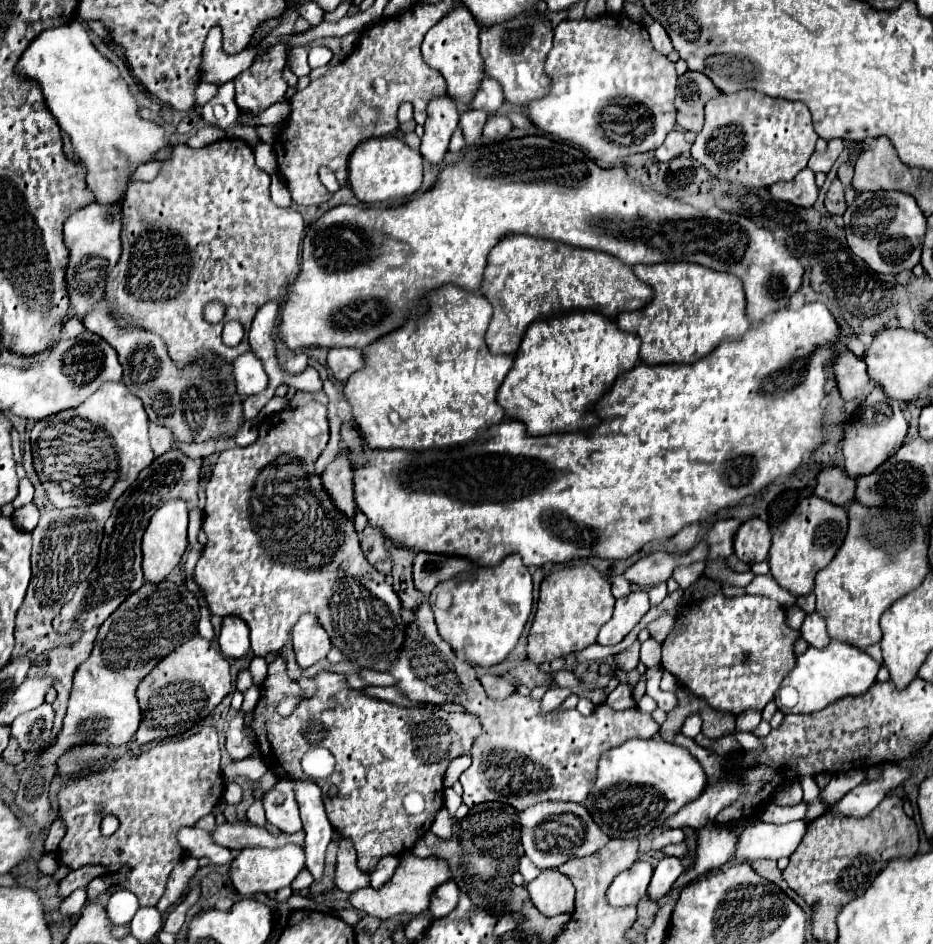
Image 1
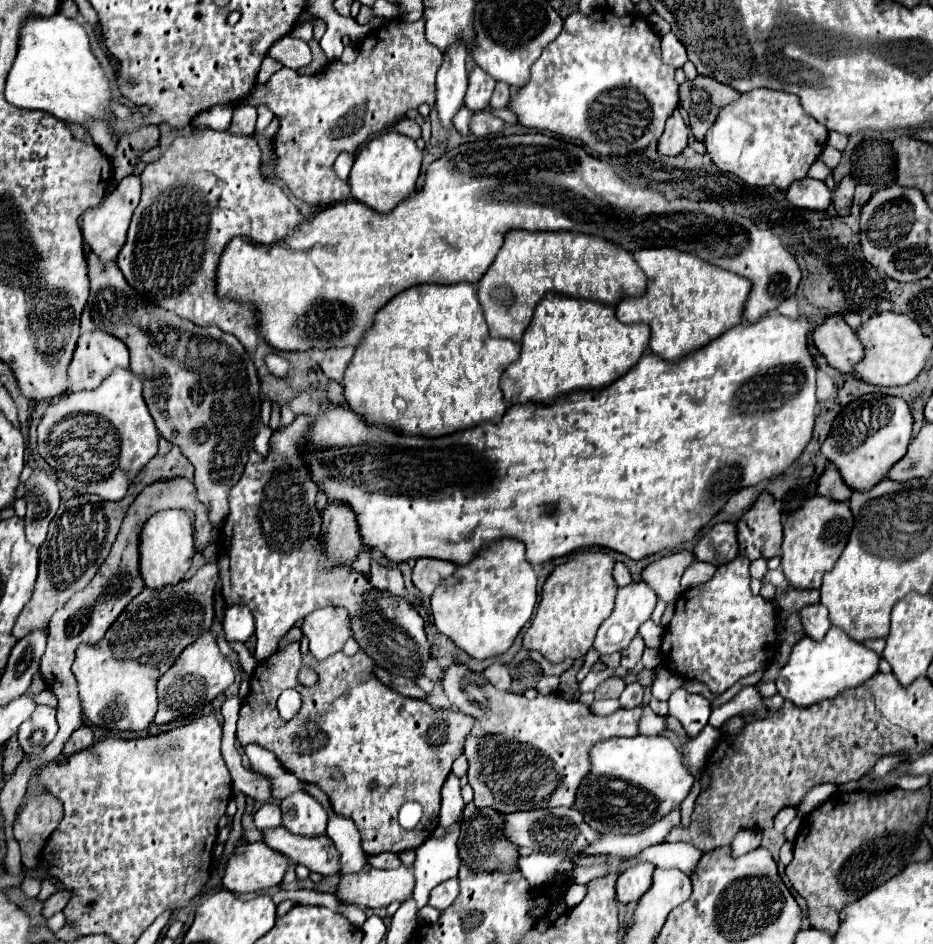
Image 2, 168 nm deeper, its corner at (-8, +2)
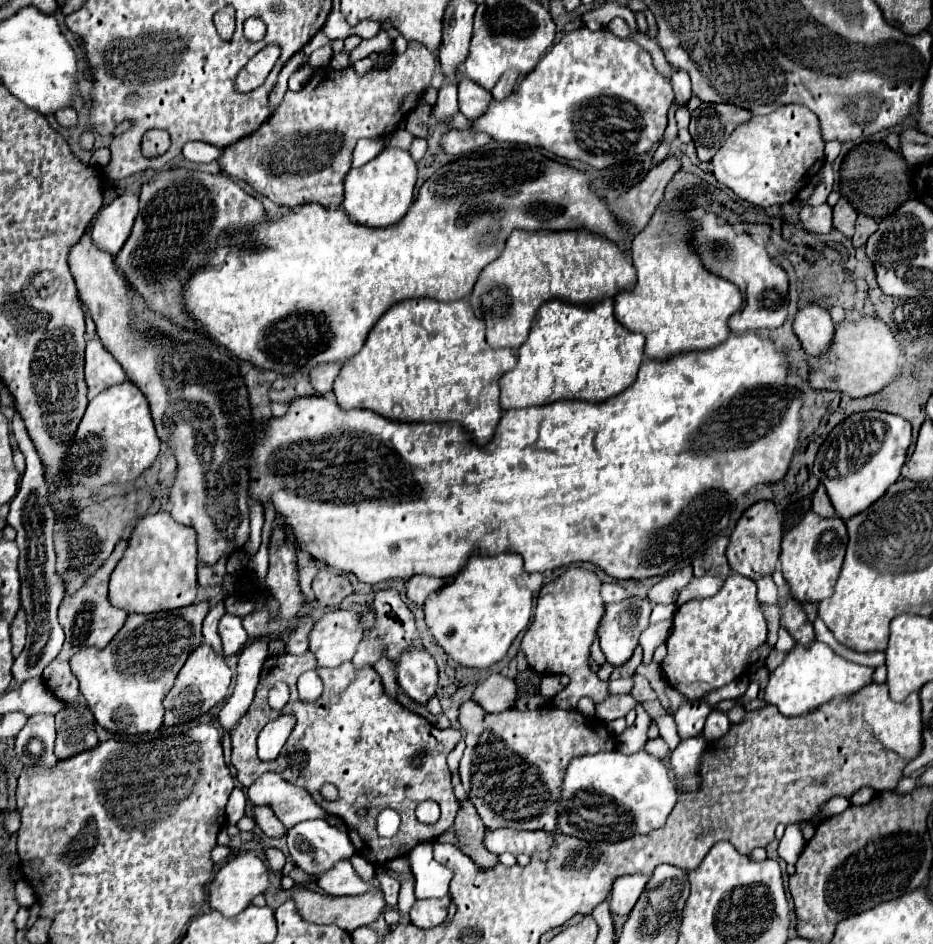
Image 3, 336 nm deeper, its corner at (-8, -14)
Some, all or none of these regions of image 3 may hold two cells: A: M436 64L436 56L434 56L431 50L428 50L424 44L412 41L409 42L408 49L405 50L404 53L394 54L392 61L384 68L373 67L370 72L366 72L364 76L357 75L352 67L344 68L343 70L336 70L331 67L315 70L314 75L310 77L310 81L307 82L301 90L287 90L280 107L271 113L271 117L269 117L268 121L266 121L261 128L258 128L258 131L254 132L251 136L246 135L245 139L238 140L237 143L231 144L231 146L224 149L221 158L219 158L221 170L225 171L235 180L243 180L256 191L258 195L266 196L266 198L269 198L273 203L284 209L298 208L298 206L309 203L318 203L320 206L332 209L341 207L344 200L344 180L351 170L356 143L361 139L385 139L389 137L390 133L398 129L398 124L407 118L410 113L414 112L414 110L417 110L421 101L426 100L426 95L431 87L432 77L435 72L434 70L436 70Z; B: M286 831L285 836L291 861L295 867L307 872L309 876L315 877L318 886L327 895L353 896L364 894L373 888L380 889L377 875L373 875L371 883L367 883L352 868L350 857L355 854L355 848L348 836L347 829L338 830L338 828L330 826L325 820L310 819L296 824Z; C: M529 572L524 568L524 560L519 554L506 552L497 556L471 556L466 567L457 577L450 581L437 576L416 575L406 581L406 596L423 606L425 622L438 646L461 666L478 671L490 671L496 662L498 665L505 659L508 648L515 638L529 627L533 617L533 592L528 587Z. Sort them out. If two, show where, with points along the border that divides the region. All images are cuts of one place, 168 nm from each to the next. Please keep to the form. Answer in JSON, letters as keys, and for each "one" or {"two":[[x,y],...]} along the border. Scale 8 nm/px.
{"A":"one","B":{"two":[[349,859],[340,859],[315,877]]},"C":{"two":[[446,582],[425,600],[423,607]]}}

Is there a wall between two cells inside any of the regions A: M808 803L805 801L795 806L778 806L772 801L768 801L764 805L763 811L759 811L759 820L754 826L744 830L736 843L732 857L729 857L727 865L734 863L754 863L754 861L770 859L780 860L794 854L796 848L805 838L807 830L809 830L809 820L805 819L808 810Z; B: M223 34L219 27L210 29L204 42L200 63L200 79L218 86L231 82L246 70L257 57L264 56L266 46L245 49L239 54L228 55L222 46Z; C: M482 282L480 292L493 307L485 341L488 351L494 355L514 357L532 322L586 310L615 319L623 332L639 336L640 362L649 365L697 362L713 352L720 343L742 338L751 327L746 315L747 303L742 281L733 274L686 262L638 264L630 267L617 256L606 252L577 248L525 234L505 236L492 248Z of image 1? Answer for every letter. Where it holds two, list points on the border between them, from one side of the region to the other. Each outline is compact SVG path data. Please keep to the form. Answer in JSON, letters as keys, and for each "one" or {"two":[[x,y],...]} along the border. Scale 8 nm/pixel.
{"A":{"two":[[804,819],[794,819],[780,824],[761,822]]},"B":"one","C":{"two":[[633,267],[633,273],[653,290],[653,297],[640,309],[622,311],[614,318]]}}

